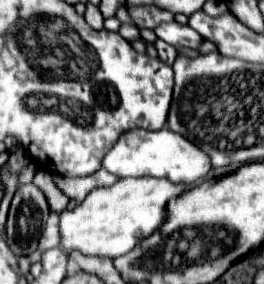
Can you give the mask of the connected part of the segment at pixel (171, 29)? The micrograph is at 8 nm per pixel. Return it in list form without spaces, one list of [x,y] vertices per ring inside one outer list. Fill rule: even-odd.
[[[169,22],[169,24],[159,24],[155,28],[155,34],[165,40],[167,44],[171,44],[173,48],[193,48],[197,50],[203,42],[203,36],[199,32],[195,32],[191,26],[183,26],[177,22]]]

